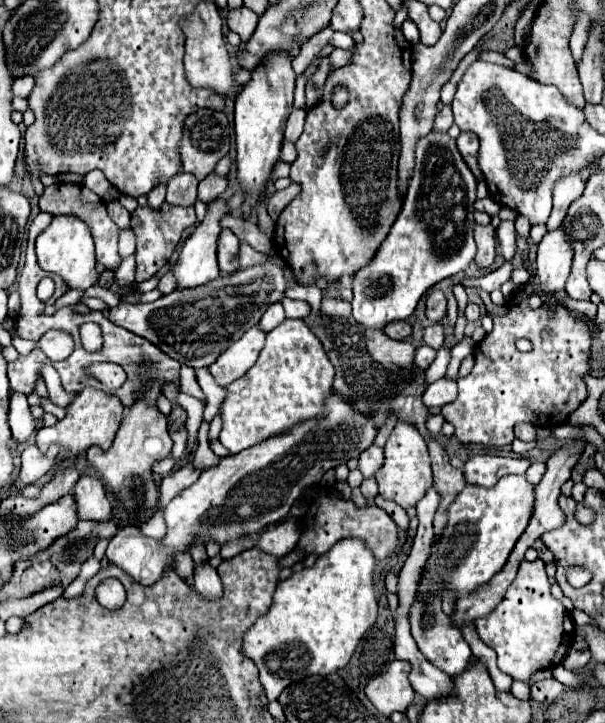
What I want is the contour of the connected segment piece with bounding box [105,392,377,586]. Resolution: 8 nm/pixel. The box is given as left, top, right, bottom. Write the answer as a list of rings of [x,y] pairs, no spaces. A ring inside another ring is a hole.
[[[333,392],[323,420],[303,424],[303,428],[279,436],[279,440],[269,440],[267,444],[257,444],[255,448],[221,458],[221,462],[205,470],[195,484],[179,492],[163,510],[167,534],[161,540],[145,536],[137,526],[123,526],[109,540],[105,556],[143,586],[155,584],[167,570],[173,570],[175,556],[189,552],[195,540],[201,540],[203,546],[209,542],[225,546],[227,542],[257,534],[257,550],[275,558],[287,556],[299,540],[297,522],[281,522],[289,514],[293,502],[307,486],[317,486],[327,470],[357,458],[373,444],[375,434],[371,420],[351,416],[351,408]],[[267,526],[277,528],[267,530]]]

